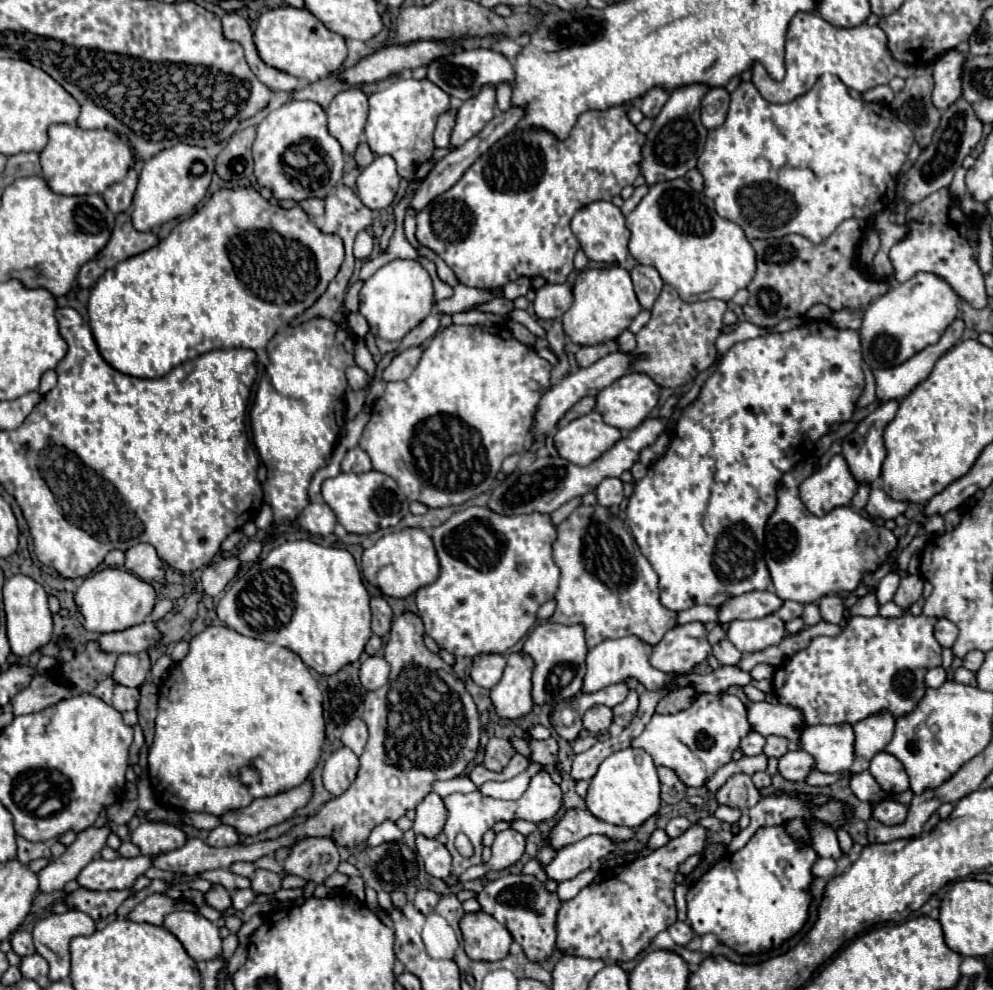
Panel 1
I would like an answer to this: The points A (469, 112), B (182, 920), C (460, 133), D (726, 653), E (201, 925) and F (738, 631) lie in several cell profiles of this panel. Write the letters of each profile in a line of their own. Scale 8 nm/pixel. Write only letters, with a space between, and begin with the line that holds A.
A C
B E
D
F

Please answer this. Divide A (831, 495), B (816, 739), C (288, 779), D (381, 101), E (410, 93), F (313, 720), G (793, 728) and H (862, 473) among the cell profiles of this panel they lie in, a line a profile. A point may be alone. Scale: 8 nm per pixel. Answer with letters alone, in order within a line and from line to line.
A
B
C F
D E
G
H

